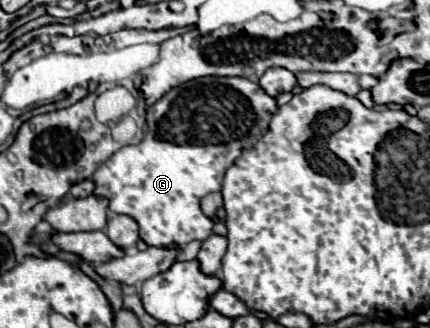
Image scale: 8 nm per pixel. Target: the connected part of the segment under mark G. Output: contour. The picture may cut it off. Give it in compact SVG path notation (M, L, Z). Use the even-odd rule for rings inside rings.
M205 76L185 82L169 90L147 110L147 132L137 146L123 146L95 170L93 194L107 198L111 212L135 218L141 240L147 246L185 246L191 240L205 240L213 234L213 222L201 212L201 198L221 190L225 170L243 154L243 150L257 144L277 110L277 100L265 94L257 82L247 78Z

